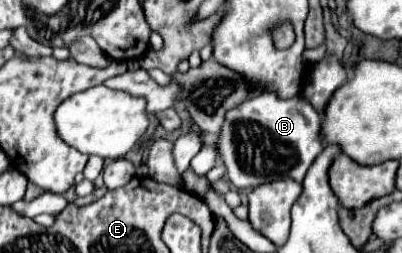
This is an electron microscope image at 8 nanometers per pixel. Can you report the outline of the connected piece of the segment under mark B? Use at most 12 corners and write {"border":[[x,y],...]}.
{"border":[[302,93],[228,109],[216,151],[238,189],[302,183],[324,149]]}

